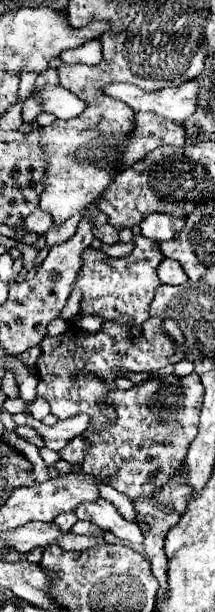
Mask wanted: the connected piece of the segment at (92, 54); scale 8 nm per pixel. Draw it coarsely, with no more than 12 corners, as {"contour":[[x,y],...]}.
{"contour":[[88,41],[66,49],[60,59],[66,63],[98,65],[102,59],[100,41]]}

